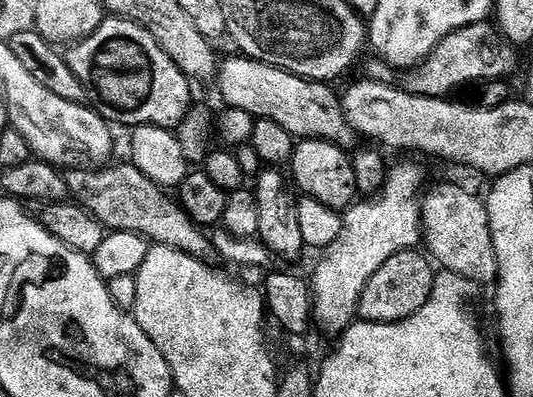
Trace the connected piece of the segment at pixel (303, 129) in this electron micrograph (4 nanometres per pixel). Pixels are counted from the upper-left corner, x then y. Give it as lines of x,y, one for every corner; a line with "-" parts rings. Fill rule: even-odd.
246,55
239,56
229,58
224,65
222,62
217,69
219,93
223,96
224,106
240,108
251,113
256,119
281,123
281,127
285,127
285,131
289,131
297,139
324,139
344,147
350,146
350,141
356,139
357,133
343,113
340,94
335,94
330,84
300,77
298,73
279,69
276,65
267,65
264,61
254,61

